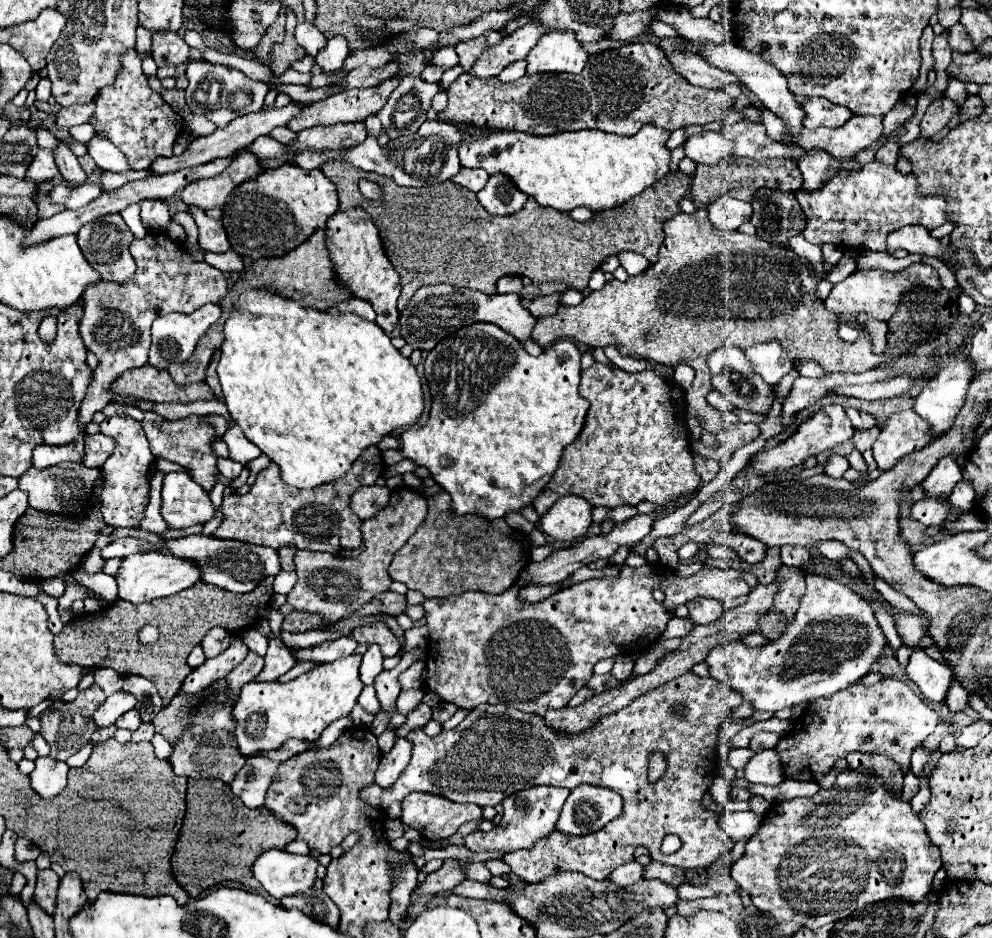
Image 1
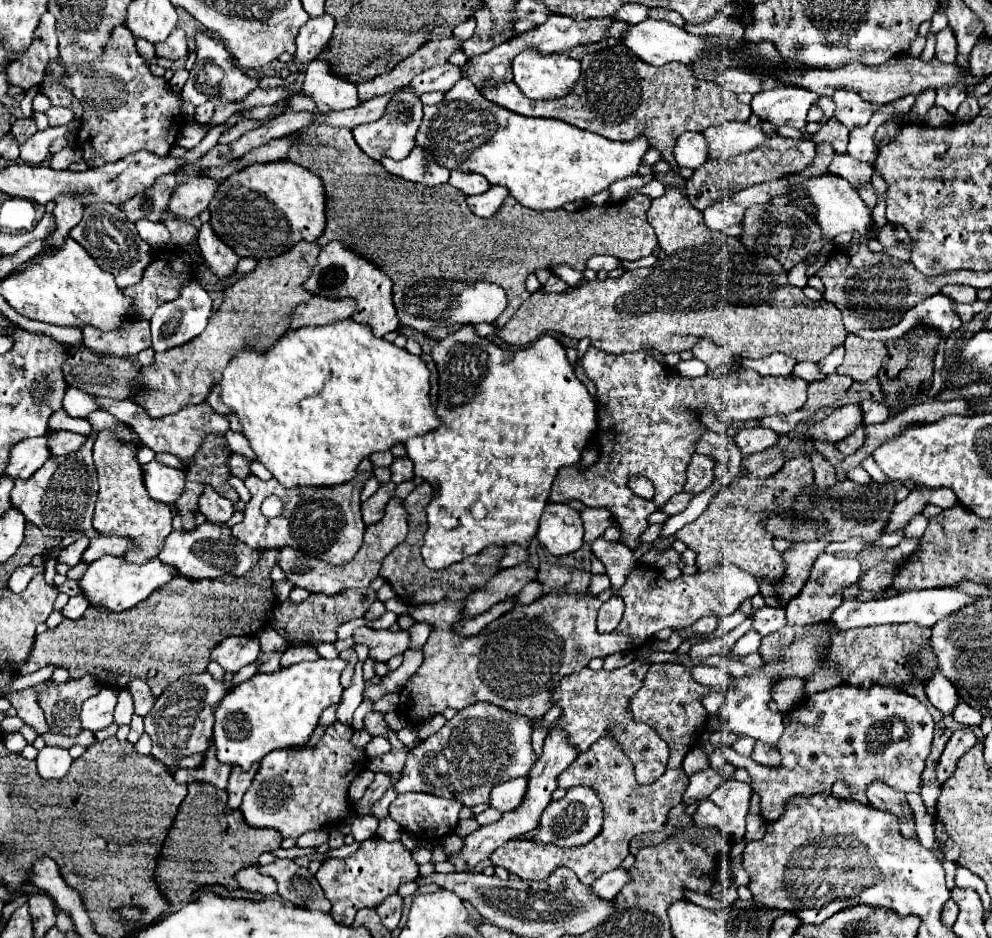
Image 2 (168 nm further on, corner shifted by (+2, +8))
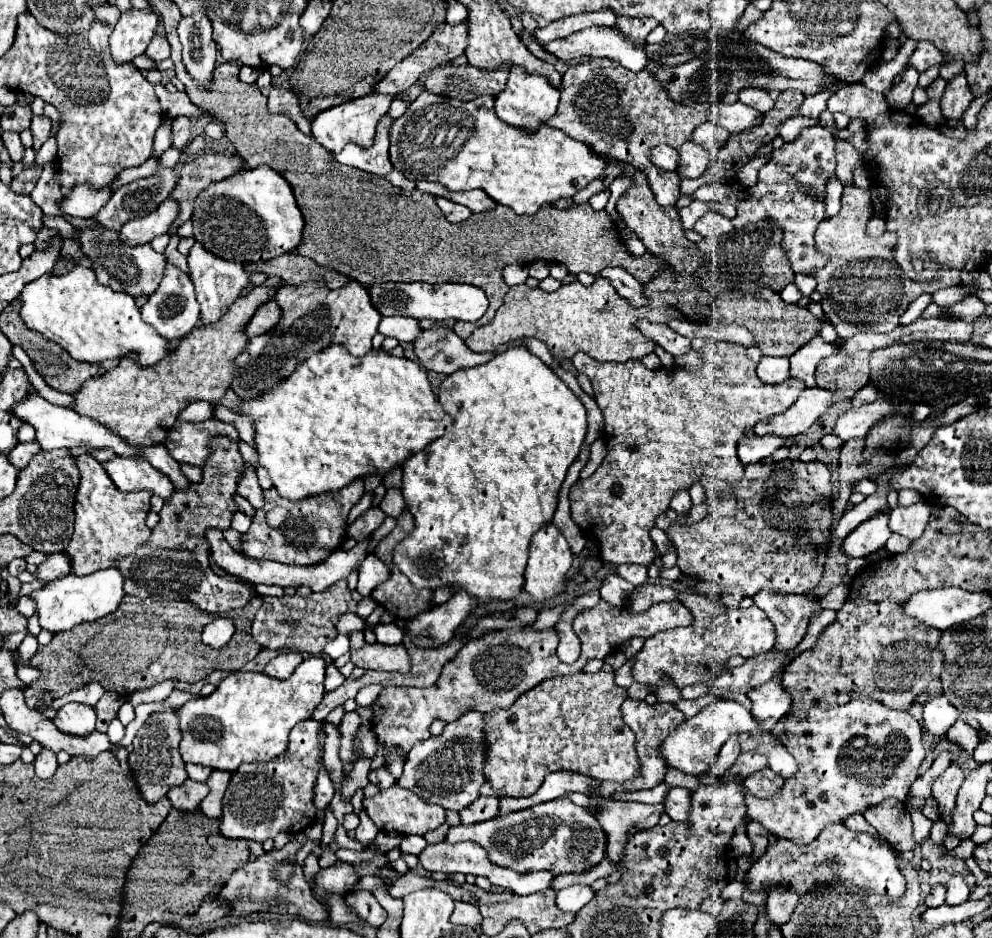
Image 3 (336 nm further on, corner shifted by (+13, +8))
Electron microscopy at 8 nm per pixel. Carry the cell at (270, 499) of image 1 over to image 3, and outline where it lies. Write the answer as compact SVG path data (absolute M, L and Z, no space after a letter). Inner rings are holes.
M354 480L354 484L350 484L350 488L342 488L336 494L326 494L320 498L316 498L316 496L306 498L300 504L294 504L294 502L282 498L274 488L264 490L266 504L260 510L256 510L250 530L242 536L242 550L250 558L272 560L272 562L282 562L282 564L290 564L290 566L308 566L318 560L324 560L346 538L346 524L344 524L346 516L348 516L350 508L362 498L362 494L364 494L362 480ZM328 502L332 502L332 504L328 504ZM274 506L284 506L290 510L290 520L284 522L284 526L280 530L272 530L264 518L266 512ZM292 520L294 520L294 524L292 524ZM286 526L294 526L294 528L286 528Z

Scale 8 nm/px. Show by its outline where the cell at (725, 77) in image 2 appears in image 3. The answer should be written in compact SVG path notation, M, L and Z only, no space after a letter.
M746 88L744 92L738 94L740 102L748 104L750 108L758 110L760 114L768 114L774 108L774 100L770 98L770 94L766 90L758 90L758 88Z

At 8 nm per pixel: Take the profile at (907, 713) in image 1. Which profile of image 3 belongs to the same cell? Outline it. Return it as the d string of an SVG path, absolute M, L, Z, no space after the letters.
M852 700L832 710L810 708L806 712L806 720L790 720L784 716L772 730L776 736L784 736L784 744L788 752L798 762L798 776L794 780L786 780L784 788L774 794L770 800L760 800L751 794L744 796L747 814L751 820L760 822L770 828L778 838L786 838L796 846L806 846L814 842L814 836L822 832L828 824L844 824L844 820L852 814L864 814L870 806L880 804L886 798L896 798L900 802L906 800L906 790L918 778L918 768L924 760L922 746L922 726L904 710L890 710L874 700Z

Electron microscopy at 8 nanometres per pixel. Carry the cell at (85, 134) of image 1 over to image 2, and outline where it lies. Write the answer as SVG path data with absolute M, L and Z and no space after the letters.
M70 121L60 127L48 127L43 132L33 134L23 146L21 146L21 160L27 164L43 164L49 158L49 148L51 144L63 136L66 132L72 131L77 134L81 126L81 121Z

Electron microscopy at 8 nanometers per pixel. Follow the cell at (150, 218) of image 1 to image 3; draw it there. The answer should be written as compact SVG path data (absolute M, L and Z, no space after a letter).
M164 168L164 170L160 170L160 172L156 172L156 174L148 176L148 178L140 178L140 180L134 180L134 182L122 186L122 188L108 200L108 204L106 204L98 214L94 214L92 218L84 218L84 220L82 220L82 218L68 216L68 214L62 212L60 206L40 206L40 208L42 208L44 216L62 216L62 218L66 218L74 228L90 228L90 230L94 230L94 228L98 228L98 226L102 226L102 228L106 228L106 230L118 230L118 228L122 228L122 224L126 224L126 220L142 218L142 216L146 216L150 210L156 210L156 208L168 198L168 194L174 190L174 186L176 186L176 174L174 174L174 170Z

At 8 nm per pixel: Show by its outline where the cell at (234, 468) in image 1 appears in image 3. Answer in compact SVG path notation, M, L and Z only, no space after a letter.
M246 464L246 476L242 476L242 484L238 486L238 494L242 498L246 498L254 508L264 506L264 496L262 496L262 488L258 484L256 472L252 466Z

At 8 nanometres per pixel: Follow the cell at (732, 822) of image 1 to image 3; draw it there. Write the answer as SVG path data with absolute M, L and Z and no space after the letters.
M672 788L664 798L664 812L672 820L688 818L688 806L690 806L690 790L686 788Z

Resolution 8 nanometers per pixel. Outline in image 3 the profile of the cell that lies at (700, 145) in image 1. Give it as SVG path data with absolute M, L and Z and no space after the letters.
M658 144L652 148L650 162L662 170L676 170L678 168L678 152L668 144Z

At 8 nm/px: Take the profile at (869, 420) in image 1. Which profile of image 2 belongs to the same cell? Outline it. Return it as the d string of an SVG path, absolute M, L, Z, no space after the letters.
M865 400L861 404L861 410L863 410L863 424L877 424L877 422L885 422L889 418L889 408L879 402Z

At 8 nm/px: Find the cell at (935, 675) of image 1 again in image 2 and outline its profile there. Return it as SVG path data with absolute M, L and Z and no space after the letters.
M939 672L931 674L927 680L925 680L925 692L927 692L927 698L929 702L939 708L943 714L951 714L959 696L957 696L957 690L953 688L953 684L949 680L945 680L945 676L941 676Z

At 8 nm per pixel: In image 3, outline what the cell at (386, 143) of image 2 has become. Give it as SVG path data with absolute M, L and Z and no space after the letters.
M388 116L380 120L378 136L376 136L374 146L370 146L370 150L362 150L362 148L354 148L352 144L346 144L346 148L340 154L336 154L332 160L384 178L386 174L392 172L392 164L388 158L388 130L392 122L394 120L390 120Z

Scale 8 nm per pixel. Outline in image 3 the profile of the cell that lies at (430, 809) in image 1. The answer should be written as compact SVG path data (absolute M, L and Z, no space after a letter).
M396 784L392 788L380 790L374 798L364 798L362 806L366 808L366 814L370 816L370 820L382 832L398 832L398 834L404 834L404 836L408 836L408 834L424 836L426 832L436 830L438 826L442 826L446 822L446 816L444 816L446 810L444 808L426 804L420 796L414 796L414 792L404 790L404 788L396 786Z

